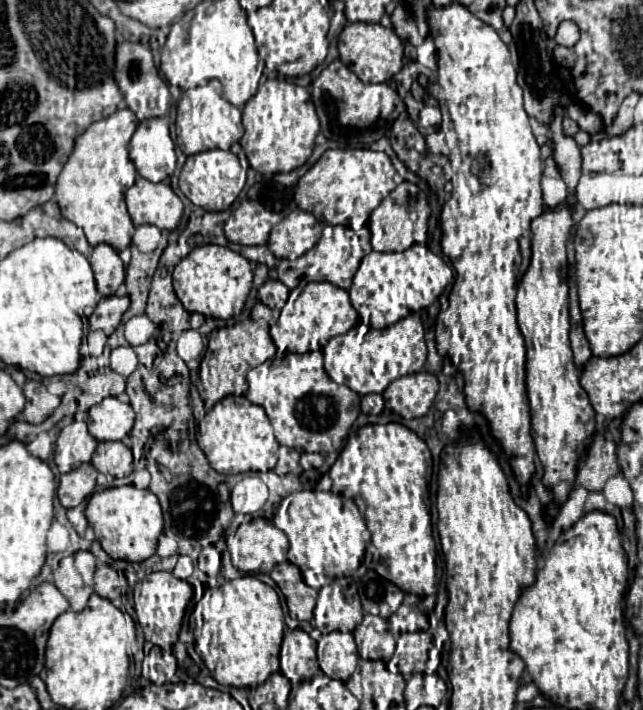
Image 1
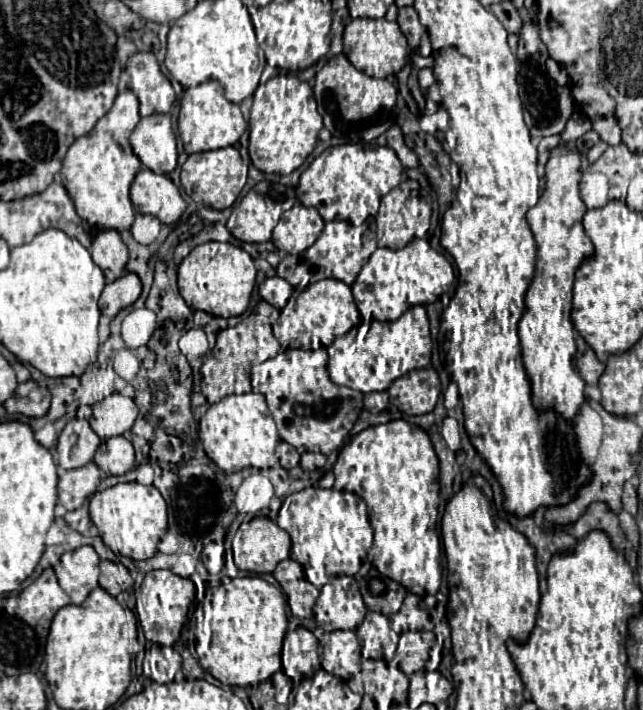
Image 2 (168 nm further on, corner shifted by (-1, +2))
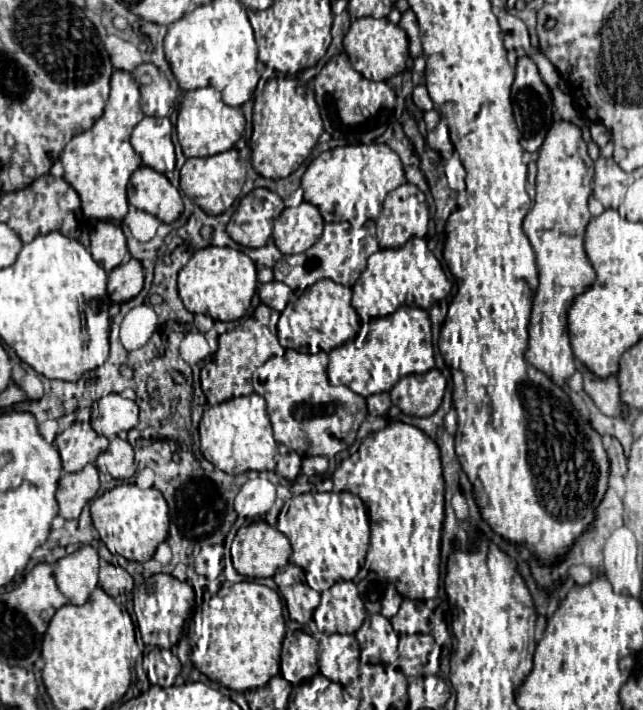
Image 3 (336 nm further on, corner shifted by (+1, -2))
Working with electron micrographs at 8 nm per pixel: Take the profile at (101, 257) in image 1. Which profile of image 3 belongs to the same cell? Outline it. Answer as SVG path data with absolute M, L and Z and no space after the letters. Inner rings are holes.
M97 222L93 234L91 234L91 254L105 272L111 272L117 268L125 254L127 254L127 244L125 244L125 234L115 222Z

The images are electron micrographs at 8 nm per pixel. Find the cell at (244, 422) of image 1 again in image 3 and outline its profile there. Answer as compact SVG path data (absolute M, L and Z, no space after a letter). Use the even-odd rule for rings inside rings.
M255 392L241 398L231 398L227 402L207 408L199 422L199 434L201 434L203 456L215 468L231 476L239 476L249 470L255 470L255 472L275 470L277 442L273 438L265 400Z

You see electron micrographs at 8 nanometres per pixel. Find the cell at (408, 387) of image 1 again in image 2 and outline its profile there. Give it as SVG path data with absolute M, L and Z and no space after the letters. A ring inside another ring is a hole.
M433 368L407 372L407 376L401 376L389 388L391 404L409 416L431 412L437 404L439 394L441 382L439 374Z

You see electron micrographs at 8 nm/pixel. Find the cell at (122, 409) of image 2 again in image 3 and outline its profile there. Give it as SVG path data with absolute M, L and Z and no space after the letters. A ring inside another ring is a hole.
M119 394L103 396L91 414L91 426L99 436L113 438L121 430L131 430L139 422L139 408L133 400L125 400Z

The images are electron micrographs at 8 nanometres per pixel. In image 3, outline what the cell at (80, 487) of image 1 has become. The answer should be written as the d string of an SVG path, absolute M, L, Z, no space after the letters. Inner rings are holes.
M87 464L81 472L63 474L57 488L59 514L63 518L77 518L87 502L91 502L100 488L99 470Z

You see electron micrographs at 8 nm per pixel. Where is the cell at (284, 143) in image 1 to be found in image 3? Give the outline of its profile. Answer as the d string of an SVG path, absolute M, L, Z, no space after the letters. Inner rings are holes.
M297 77L271 78L255 98L252 114L253 132L249 140L251 164L265 178L287 178L311 154L323 132L323 120L309 86L301 86Z

